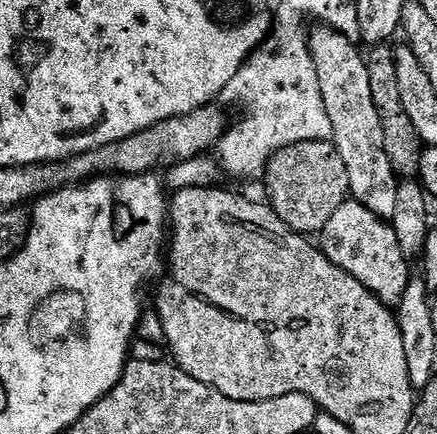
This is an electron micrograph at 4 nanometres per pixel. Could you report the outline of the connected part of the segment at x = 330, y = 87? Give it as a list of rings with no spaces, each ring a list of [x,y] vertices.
[[[317,27],[308,34],[310,55],[313,56],[319,91],[333,128],[332,142],[336,145],[347,167],[349,192],[376,217],[391,219],[395,215],[396,191],[399,178],[393,173],[391,162],[383,147],[383,129],[379,113],[372,102],[366,58],[356,49],[354,42],[336,30]]]

